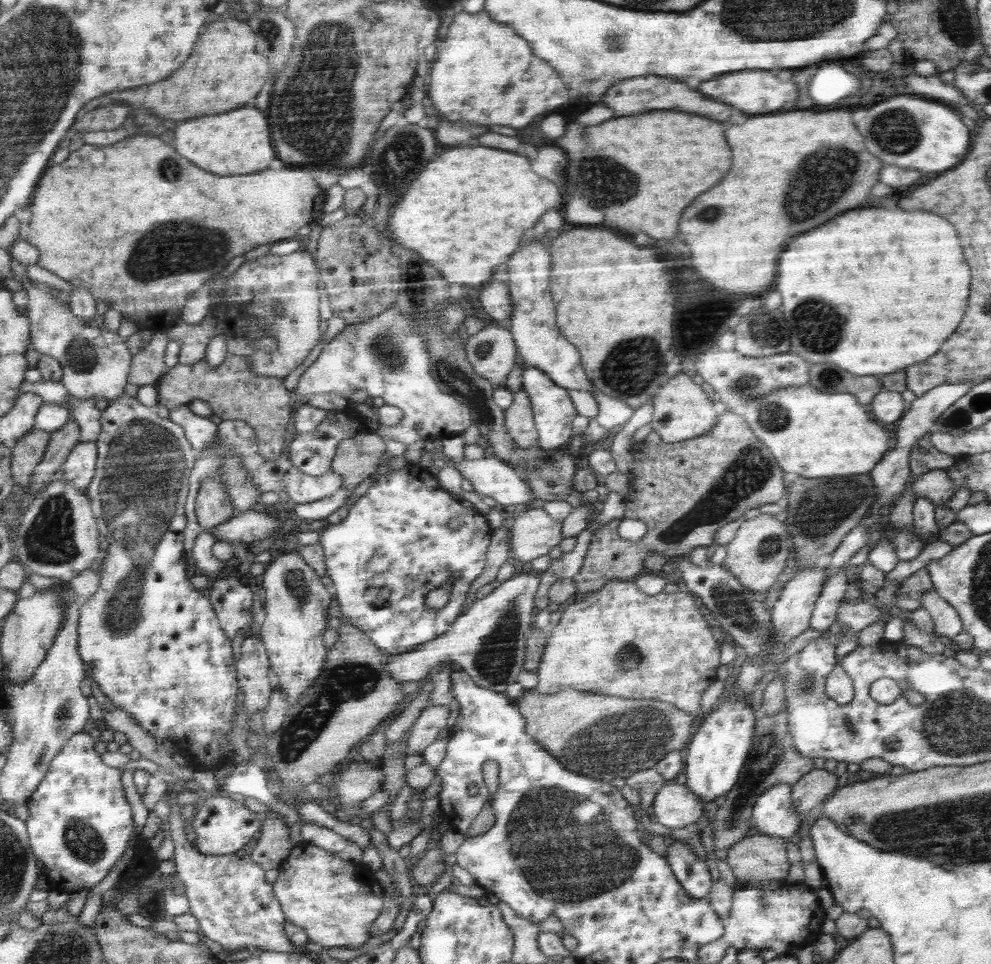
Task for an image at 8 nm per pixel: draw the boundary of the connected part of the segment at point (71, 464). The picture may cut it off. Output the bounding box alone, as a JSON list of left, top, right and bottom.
[61,442,99,492]

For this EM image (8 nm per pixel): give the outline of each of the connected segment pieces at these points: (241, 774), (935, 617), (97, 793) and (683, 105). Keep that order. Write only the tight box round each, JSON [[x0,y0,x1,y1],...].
[[230,761,301,827],[918,588,964,642],[27,731,136,893],[599,76,732,122]]

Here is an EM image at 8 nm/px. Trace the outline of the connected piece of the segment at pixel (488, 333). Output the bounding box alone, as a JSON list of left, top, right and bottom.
[465,321,516,388]

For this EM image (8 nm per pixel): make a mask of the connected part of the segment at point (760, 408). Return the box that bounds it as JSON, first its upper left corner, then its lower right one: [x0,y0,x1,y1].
[738,364,890,478]

